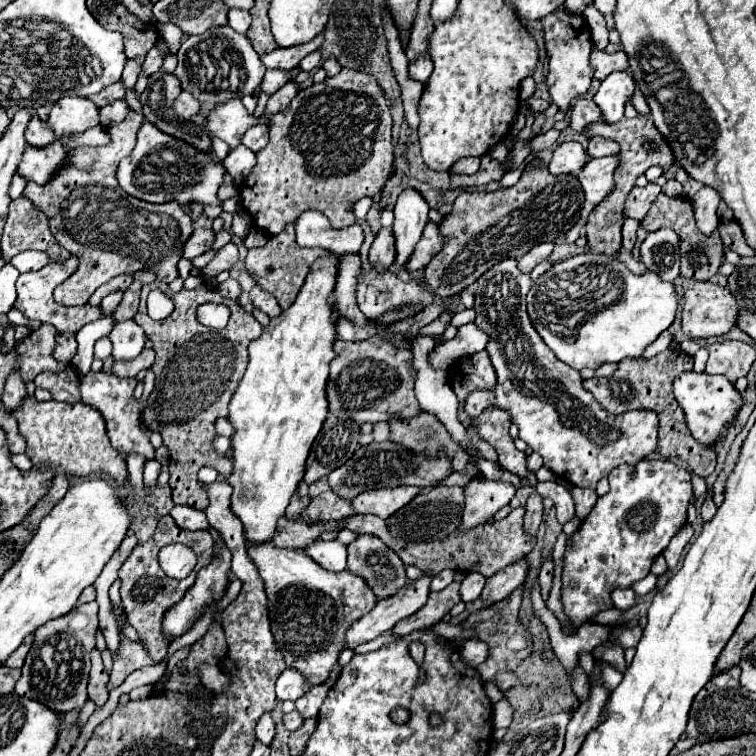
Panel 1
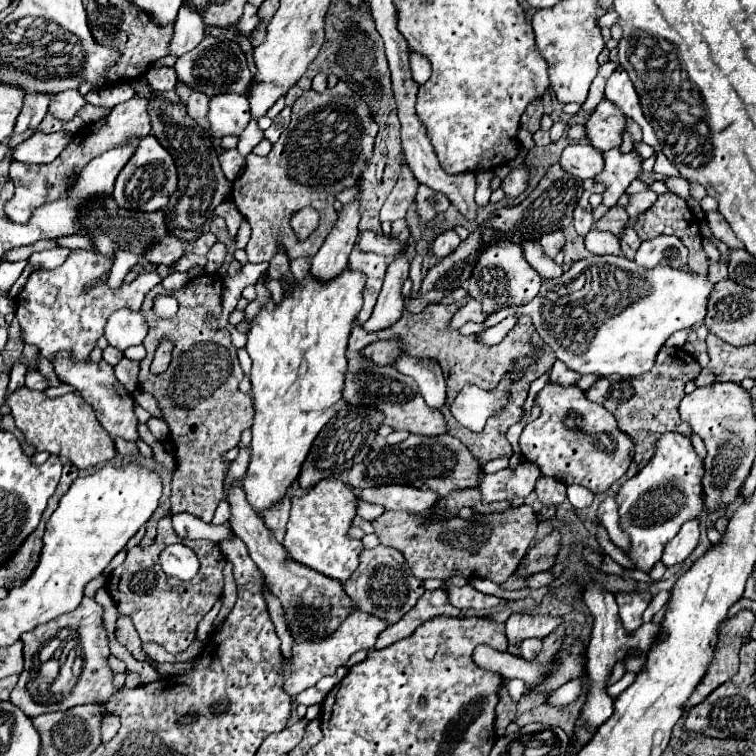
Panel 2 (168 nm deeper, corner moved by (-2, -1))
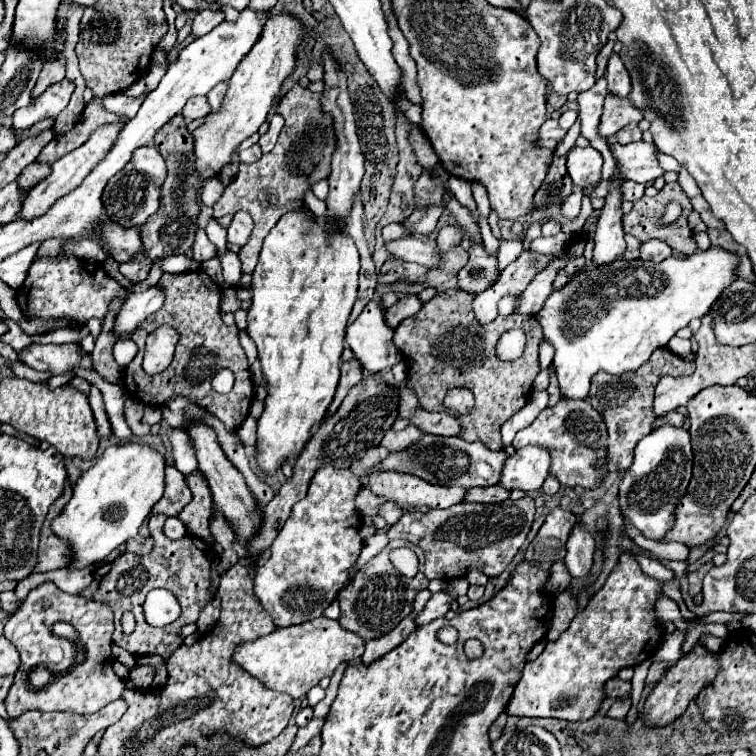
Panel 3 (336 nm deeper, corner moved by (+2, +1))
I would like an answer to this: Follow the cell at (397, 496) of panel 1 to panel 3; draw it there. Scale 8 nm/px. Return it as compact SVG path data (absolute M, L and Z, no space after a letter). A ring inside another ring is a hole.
M374 471L368 475L368 489L384 497L386 501L396 503L398 507L432 507L432 509L446 509L464 499L466 489L460 487L444 487L432 485L420 477L408 473L394 473L394 471Z

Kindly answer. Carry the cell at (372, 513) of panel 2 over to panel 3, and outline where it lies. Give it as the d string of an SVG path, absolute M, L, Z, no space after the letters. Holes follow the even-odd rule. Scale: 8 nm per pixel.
M384 503L384 505L380 505L380 509L378 509L378 515L380 515L380 517L384 517L388 525L392 525L392 523L396 523L396 521L400 519L400 515L402 515L402 509L394 507L394 503Z

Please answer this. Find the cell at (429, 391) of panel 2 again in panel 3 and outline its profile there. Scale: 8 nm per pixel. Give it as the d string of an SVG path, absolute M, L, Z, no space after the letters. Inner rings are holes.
M372 299L360 317L346 329L346 341L352 347L354 357L372 373L390 369L402 361L400 349L392 343L394 329L386 323L384 313L382 301Z

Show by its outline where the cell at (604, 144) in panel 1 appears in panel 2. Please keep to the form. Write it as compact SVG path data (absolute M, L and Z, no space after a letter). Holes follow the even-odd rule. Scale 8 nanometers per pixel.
M608 99L600 101L600 105L586 123L588 141L600 151L620 147L622 133L626 131L626 119L628 117L620 109L616 109L616 105L612 105Z

